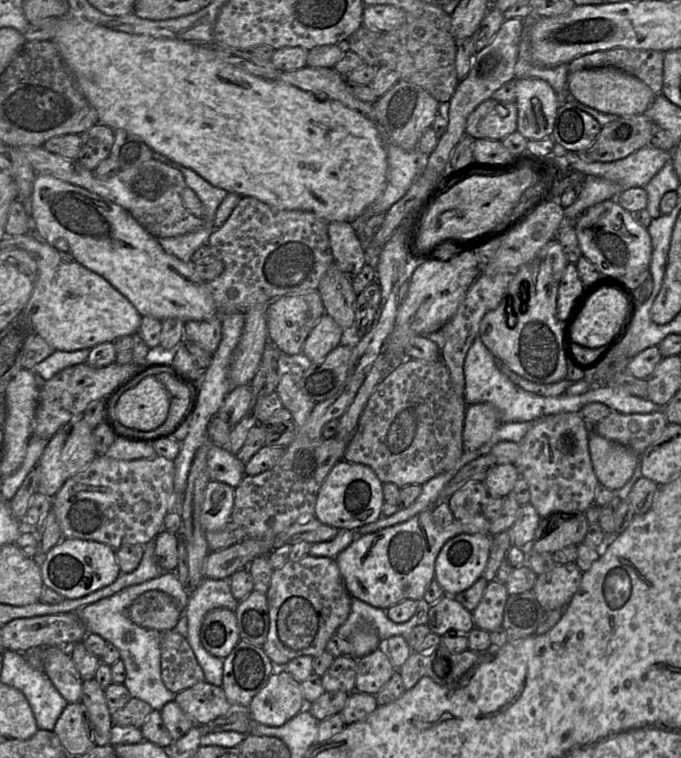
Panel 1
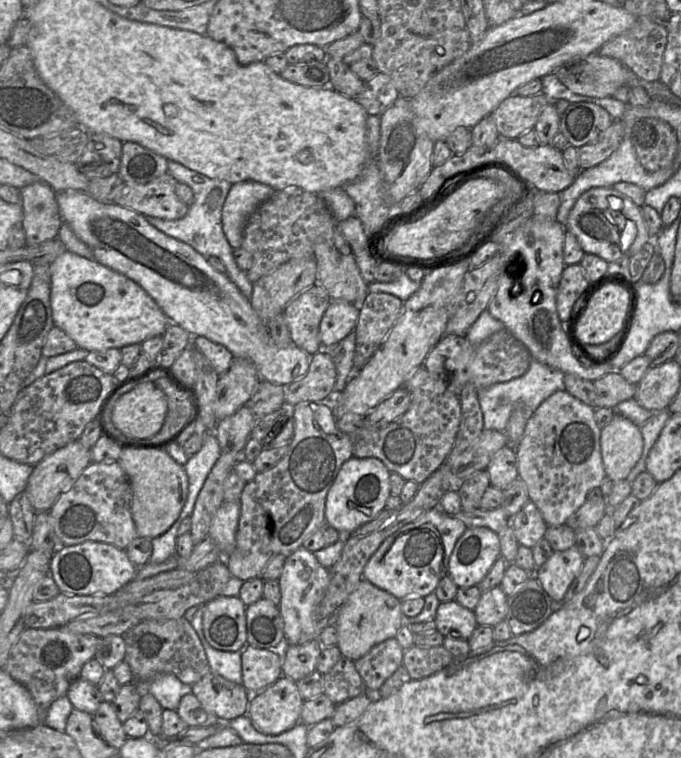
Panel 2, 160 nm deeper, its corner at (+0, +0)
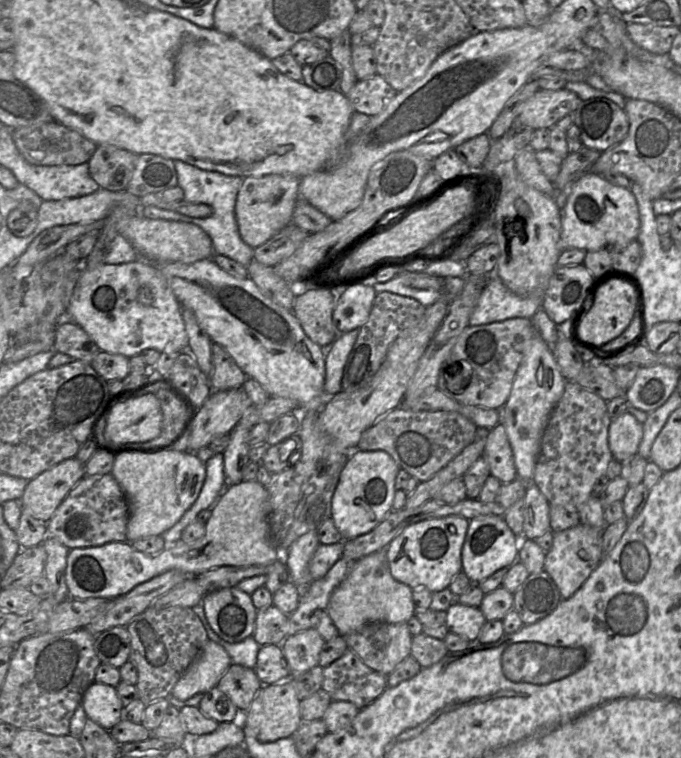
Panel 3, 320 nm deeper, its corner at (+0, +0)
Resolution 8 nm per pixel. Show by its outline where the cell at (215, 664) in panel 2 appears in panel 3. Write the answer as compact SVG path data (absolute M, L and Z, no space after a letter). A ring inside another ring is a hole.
M202 602L192 607L192 609L203 623L208 638L221 645L226 650L230 656L232 664L241 665L251 669L255 668L257 662L257 654L261 646L256 642L253 635L238 643L226 642L221 639L211 628L205 616L204 605Z

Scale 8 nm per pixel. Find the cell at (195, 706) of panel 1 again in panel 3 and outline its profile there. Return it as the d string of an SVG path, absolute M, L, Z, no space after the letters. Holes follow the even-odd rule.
M231 664L217 684L241 712L245 712L263 684L254 669Z

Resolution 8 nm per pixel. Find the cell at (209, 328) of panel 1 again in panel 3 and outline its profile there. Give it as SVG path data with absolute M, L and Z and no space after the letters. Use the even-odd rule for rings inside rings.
M212 342L212 374L210 385L213 391L241 388L246 381L245 373L233 357L219 344Z

